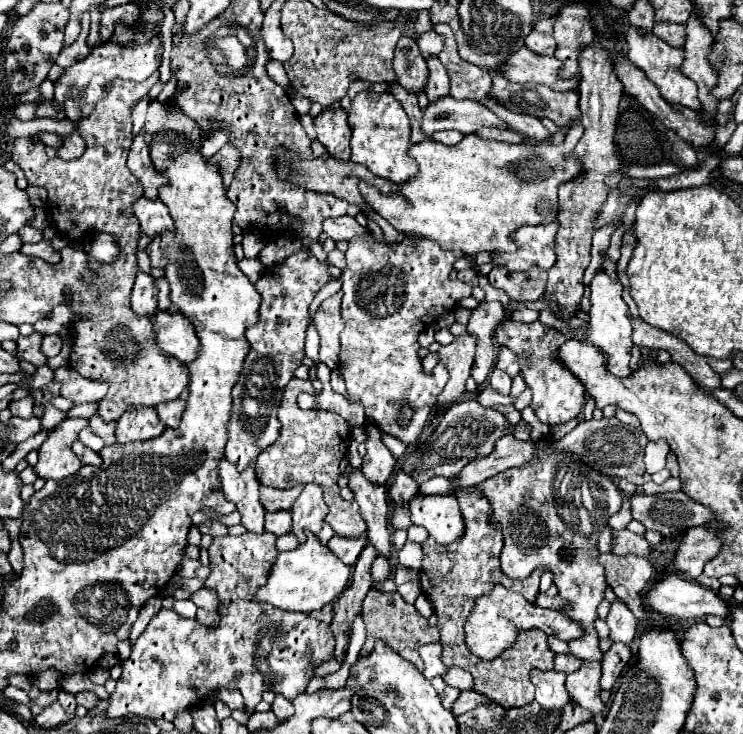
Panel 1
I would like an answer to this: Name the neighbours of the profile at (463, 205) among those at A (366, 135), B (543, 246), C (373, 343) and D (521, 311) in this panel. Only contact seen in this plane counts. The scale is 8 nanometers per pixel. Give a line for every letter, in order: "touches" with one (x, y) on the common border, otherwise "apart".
A: touches (417, 165)
B: touches (515, 231)
C: touches (441, 246)
D: apart

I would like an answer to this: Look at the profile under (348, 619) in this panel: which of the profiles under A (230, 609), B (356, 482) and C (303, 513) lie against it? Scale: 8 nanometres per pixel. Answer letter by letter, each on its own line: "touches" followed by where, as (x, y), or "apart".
A: touches (332, 638)
B: touches (374, 548)
C: apart

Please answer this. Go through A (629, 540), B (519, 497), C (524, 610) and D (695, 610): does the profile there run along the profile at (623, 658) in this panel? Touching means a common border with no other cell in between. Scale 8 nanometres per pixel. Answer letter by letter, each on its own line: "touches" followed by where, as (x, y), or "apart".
A: apart
B: touches (600, 673)
C: apart
D: apart

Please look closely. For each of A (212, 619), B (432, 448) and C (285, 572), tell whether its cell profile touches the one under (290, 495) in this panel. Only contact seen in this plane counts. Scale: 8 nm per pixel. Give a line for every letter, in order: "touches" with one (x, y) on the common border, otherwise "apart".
A: apart
B: apart
C: apart

